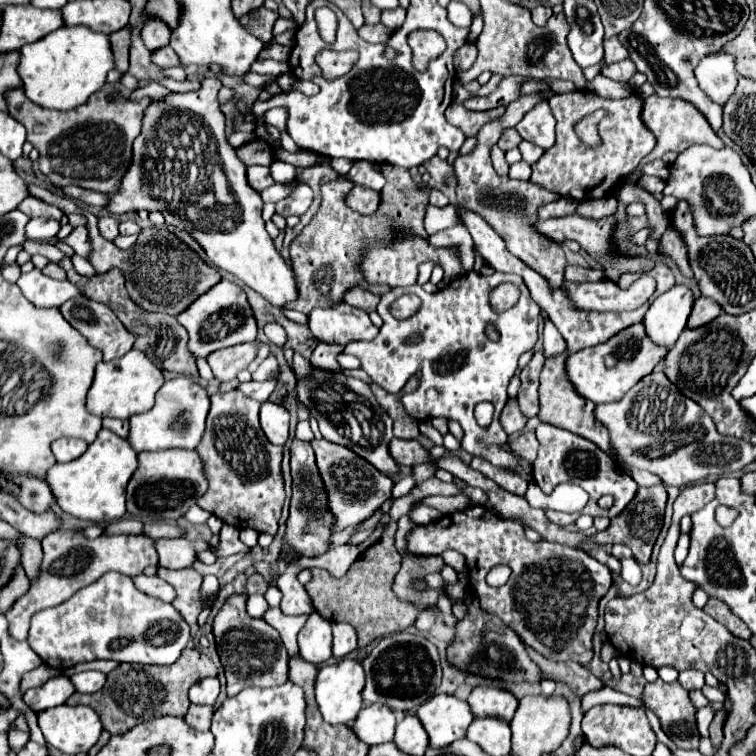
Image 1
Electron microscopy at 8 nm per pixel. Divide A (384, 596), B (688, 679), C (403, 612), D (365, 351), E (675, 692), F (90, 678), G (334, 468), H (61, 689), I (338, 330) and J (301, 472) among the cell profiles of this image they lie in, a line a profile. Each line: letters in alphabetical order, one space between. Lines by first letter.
A C
B
D
E
F
G
H
I
J

